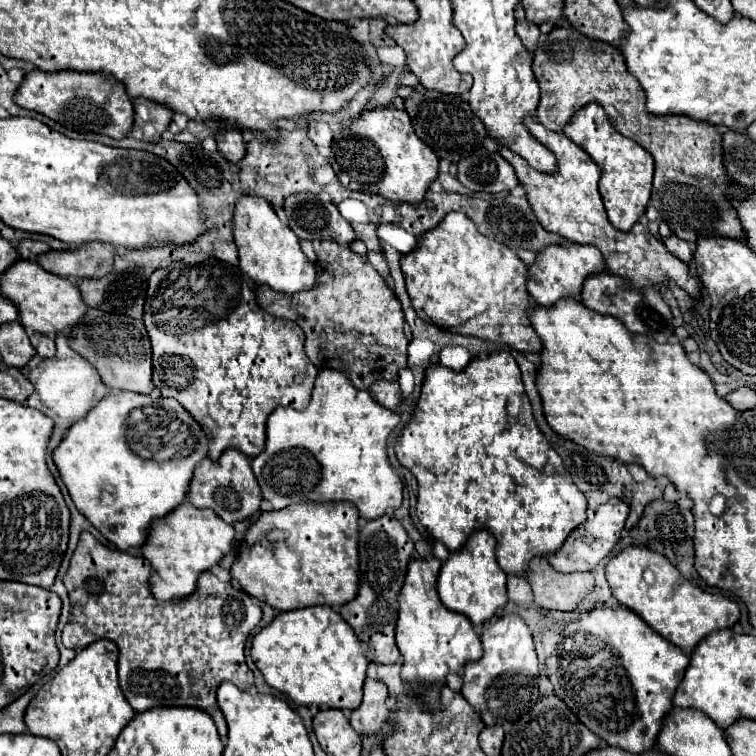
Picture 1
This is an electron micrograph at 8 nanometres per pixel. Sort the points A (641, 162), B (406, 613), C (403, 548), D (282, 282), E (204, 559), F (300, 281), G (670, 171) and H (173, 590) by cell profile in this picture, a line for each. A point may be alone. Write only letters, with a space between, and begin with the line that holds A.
A
B
C
D F
E H
G

